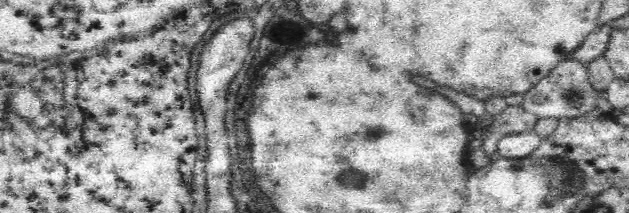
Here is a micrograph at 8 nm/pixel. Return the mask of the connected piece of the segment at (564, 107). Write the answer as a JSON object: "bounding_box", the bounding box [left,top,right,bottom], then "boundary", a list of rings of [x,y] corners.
{"bounding_box":[522,58,597,118],"boundary":[[[568,58],[556,64],[542,80],[524,93],[522,107],[539,118],[560,118],[580,116],[596,108],[597,90],[588,81],[588,67],[585,63]]]}

